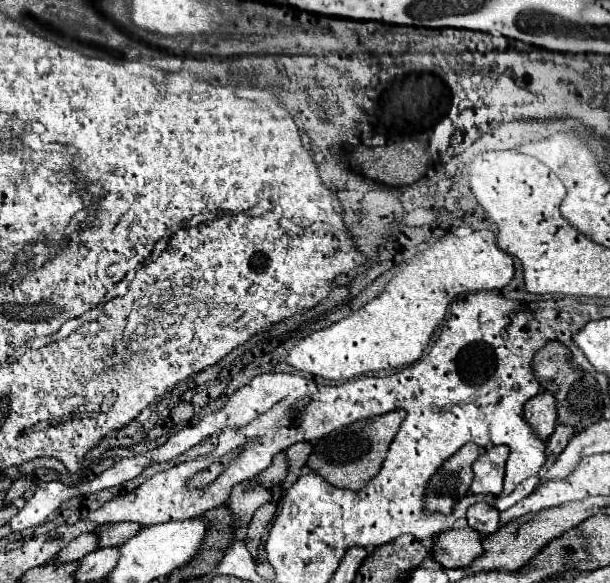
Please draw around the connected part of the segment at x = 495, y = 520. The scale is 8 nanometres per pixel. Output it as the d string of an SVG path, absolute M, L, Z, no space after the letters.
M477 502L467 510L467 524L481 534L493 534L499 528L499 512L487 502Z

